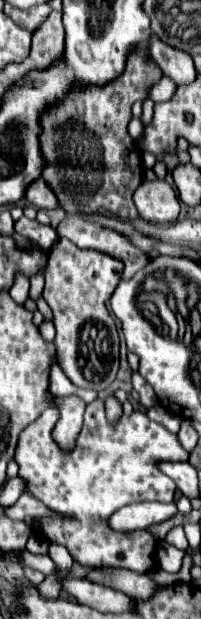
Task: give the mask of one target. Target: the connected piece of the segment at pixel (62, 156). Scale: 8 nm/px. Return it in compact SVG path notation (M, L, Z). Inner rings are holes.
M130 55L124 73L118 79L106 83L104 87L74 85L64 99L44 109L40 115L40 151L44 159L42 179L52 187L60 207L66 211L66 219L58 225L58 235L68 237L78 247L104 251L116 259L122 259L122 279L136 275L136 271L140 271L150 257L126 235L86 221L84 213L96 215L98 209L104 207L118 215L120 221L138 217L132 193L142 183L142 157L126 127L132 119L132 103L136 99L146 99L148 83L156 83L160 75L162 71L154 59L152 63L144 63L140 55Z

